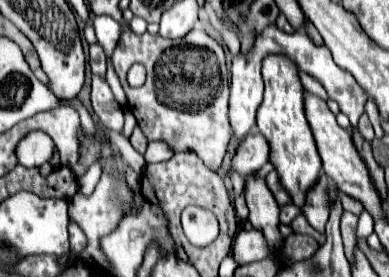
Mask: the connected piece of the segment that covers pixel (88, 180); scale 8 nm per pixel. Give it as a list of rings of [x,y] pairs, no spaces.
[[[94,161],[94,163],[90,165],[90,169],[78,179],[78,191],[84,193],[84,195],[90,195],[90,191],[94,189],[96,179],[100,177],[100,173],[102,173],[102,169],[100,169],[100,161]]]

